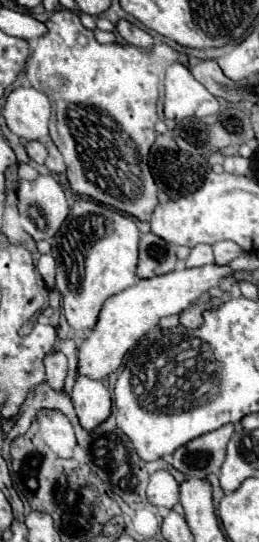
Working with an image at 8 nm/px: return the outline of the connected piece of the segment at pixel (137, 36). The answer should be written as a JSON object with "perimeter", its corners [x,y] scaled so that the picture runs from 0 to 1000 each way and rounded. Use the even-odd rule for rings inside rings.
{"perimeter":[[[459,37],[452,59],[483,70],[483,77],[498,77],[498,81],[514,81],[514,85],[537,85],[537,89],[583,89],[583,85],[591,85],[583,63],[568,63],[560,55],[498,44],[490,37]]]}

